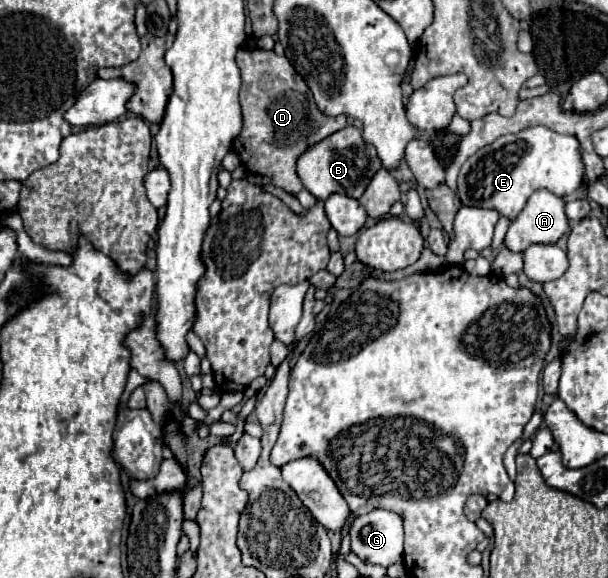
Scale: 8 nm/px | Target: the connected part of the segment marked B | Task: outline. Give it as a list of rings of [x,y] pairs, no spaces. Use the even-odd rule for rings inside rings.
[[[353,125],[325,137],[317,145],[309,147],[297,159],[297,175],[303,181],[303,187],[317,199],[325,201],[331,193],[343,193],[353,199],[359,199],[369,185],[371,177],[381,169],[381,161],[377,159],[377,151],[361,139],[361,131]]]

